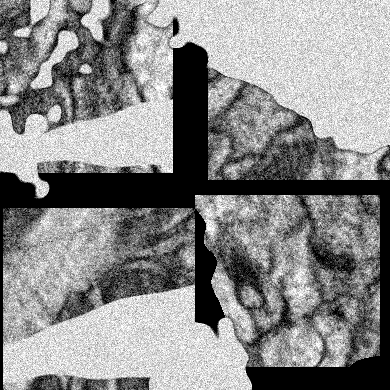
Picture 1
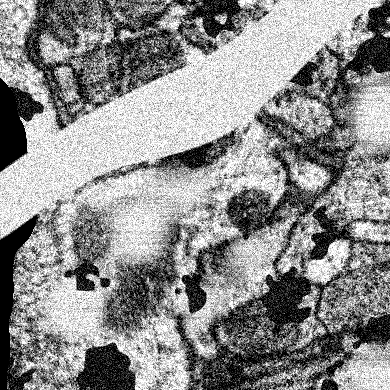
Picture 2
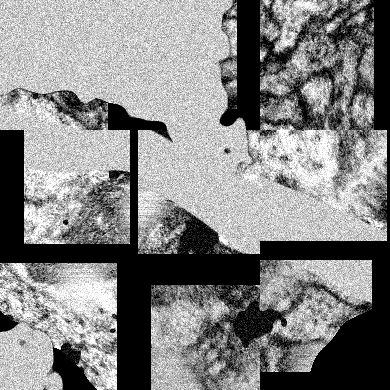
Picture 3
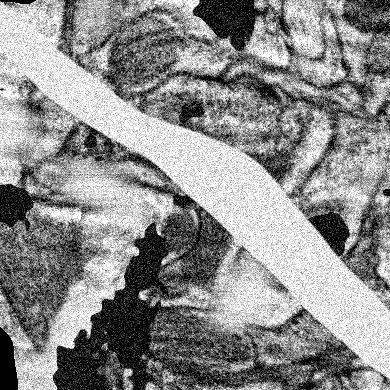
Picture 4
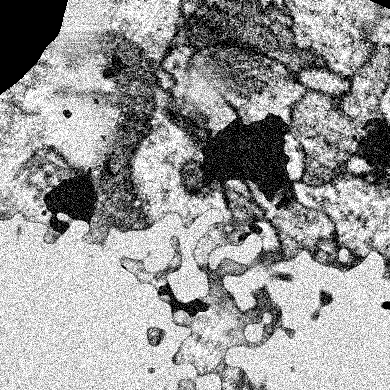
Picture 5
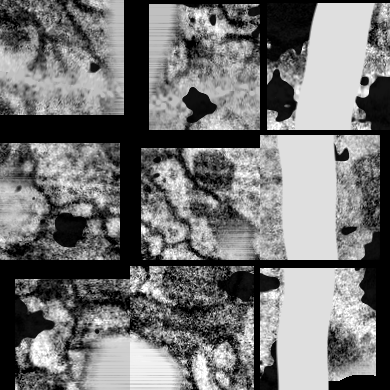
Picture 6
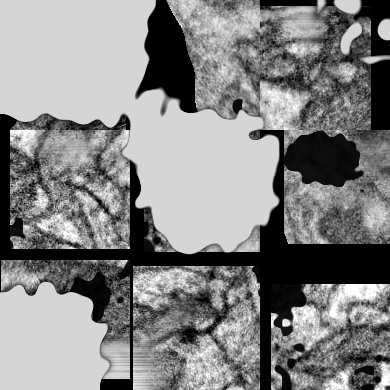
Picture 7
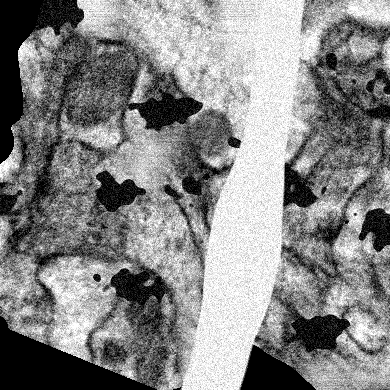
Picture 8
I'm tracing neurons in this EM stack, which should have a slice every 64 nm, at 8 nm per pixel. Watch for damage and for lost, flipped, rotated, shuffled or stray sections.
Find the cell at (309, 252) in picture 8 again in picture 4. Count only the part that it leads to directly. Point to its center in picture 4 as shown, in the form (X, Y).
(294, 118)

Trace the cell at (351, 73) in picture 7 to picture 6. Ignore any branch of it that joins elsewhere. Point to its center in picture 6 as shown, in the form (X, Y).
(79, 61)

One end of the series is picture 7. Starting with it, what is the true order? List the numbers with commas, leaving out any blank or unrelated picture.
7, 3, 5, 2, 6, 8, 1, 4

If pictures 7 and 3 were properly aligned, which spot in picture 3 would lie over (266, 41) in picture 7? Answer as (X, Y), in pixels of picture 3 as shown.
(288, 86)

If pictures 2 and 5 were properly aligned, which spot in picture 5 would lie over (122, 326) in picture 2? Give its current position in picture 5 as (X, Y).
(121, 39)

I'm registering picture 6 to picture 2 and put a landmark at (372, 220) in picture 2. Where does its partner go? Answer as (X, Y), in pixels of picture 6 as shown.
(74, 196)

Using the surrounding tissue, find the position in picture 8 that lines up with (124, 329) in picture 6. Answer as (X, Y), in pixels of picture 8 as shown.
(19, 166)

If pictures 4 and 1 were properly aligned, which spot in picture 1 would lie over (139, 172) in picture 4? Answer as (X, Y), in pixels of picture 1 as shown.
(120, 77)

